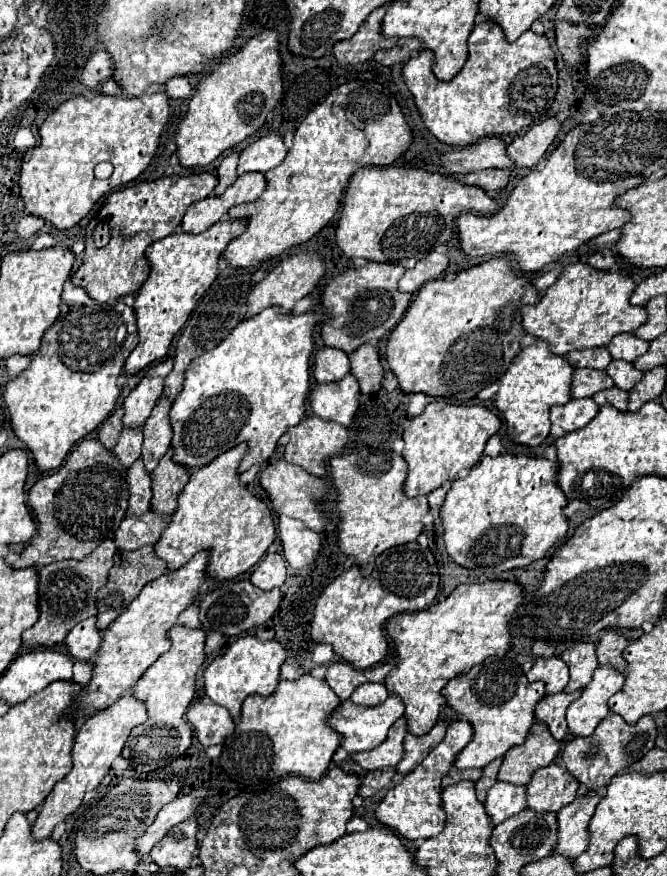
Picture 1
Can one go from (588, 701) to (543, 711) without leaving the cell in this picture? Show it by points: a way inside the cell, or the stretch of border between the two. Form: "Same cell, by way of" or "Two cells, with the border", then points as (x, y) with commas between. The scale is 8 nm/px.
Two cells, with the border (569, 732), (566, 711), (570, 703), (573, 703), (580, 697), (582, 690)

